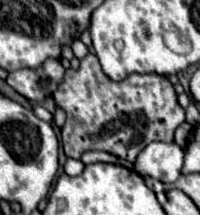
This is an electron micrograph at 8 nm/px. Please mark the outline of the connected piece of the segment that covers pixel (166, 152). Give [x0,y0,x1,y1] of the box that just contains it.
[133,142,183,184]

